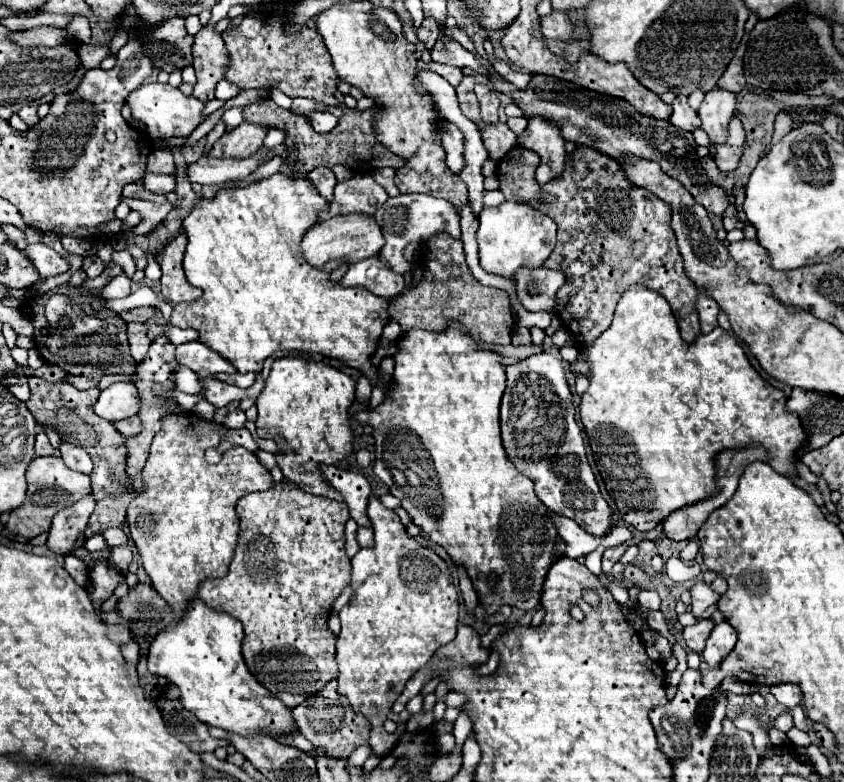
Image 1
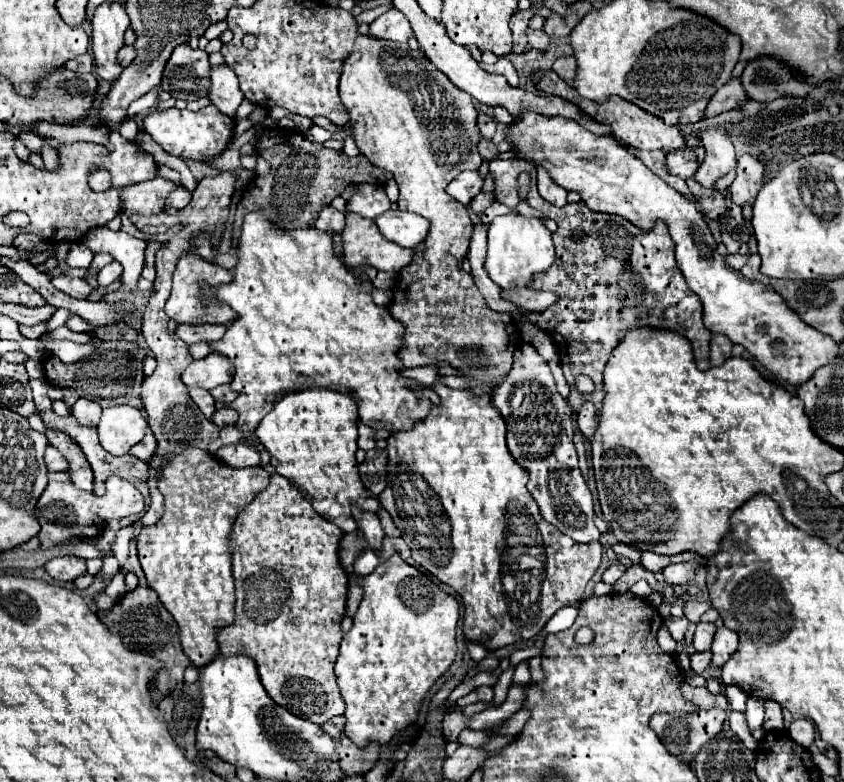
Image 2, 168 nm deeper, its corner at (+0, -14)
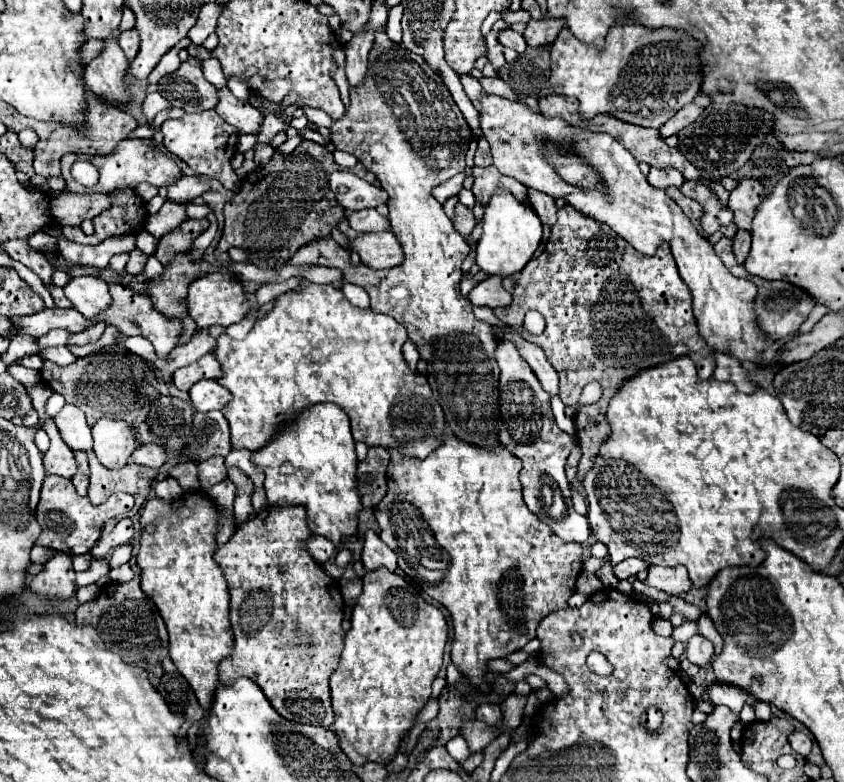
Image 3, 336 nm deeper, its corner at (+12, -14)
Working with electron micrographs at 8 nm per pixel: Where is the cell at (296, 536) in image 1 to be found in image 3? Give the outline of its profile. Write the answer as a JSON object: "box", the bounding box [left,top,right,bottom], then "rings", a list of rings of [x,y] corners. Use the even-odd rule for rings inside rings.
{"box":[214,506,344,726],"rings":[[[302,506],[268,508],[246,524],[238,526],[234,536],[214,552],[214,560],[222,568],[230,588],[230,622],[234,630],[234,654],[220,662],[220,682],[230,686],[234,678],[250,678],[266,694],[268,702],[286,720],[300,724],[330,726],[334,722],[330,702],[330,674],[338,668],[342,654],[342,620],[344,598],[340,584],[330,578],[318,562],[306,552],[304,540],[310,536],[306,526],[306,512]],[[286,566],[282,574],[278,568]]]}

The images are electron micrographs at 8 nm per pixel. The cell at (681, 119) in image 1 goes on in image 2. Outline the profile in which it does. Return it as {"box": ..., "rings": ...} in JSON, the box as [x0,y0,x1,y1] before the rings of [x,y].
{"box":[666,134,700,180],"rings":[[[688,134],[688,136],[684,136],[684,140],[686,140],[686,146],[682,150],[668,152],[666,160],[668,160],[668,172],[686,180],[686,178],[694,176],[694,172],[698,168],[696,146],[700,144],[700,140],[696,134]]]}

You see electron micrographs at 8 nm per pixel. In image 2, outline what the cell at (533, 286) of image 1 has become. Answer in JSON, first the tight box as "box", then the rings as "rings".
{"box":[502,288,558,312],"rings":[[[530,288],[504,290],[502,298],[514,302],[518,308],[528,310],[528,312],[542,312],[558,300],[558,296],[554,292],[536,292],[536,290],[530,290]]]}

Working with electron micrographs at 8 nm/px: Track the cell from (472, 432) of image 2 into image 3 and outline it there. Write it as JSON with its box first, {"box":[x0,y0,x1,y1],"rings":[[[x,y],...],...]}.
{"box":[374,436,582,692],"rings":[[[444,436],[444,444],[438,446],[426,460],[416,460],[416,458],[406,458],[402,456],[398,450],[390,450],[390,466],[388,466],[388,474],[392,476],[392,480],[388,480],[388,494],[384,496],[384,500],[374,508],[378,526],[380,526],[380,538],[384,544],[388,544],[396,554],[398,554],[398,568],[410,576],[430,598],[434,598],[438,604],[442,604],[450,616],[452,616],[452,624],[454,624],[454,642],[452,642],[452,662],[454,666],[460,670],[462,676],[468,678],[468,682],[478,688],[480,692],[490,692],[490,684],[486,680],[486,674],[490,672],[488,662],[494,658],[506,658],[508,654],[524,648],[534,636],[536,636],[536,628],[542,622],[544,616],[548,616],[550,612],[556,610],[564,610],[568,608],[568,598],[574,594],[574,586],[576,586],[576,578],[582,570],[582,546],[578,542],[562,542],[562,538],[558,538],[544,522],[540,522],[540,518],[536,514],[532,514],[524,500],[522,500],[522,484],[518,480],[518,474],[522,470],[522,462],[518,462],[518,458],[514,458],[506,448],[498,448],[498,450],[484,450],[478,446],[472,446],[468,442],[458,440],[456,436]]]}

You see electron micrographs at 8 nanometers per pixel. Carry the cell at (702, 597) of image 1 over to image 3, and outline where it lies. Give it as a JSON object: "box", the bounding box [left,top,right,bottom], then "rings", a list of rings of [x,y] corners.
{"box":[686,634,714,668],"rings":[[[698,634],[692,636],[690,642],[686,644],[686,658],[688,658],[692,664],[700,666],[700,668],[704,668],[706,664],[710,664],[712,656],[714,656],[712,642],[708,642],[706,638],[702,638],[702,636],[698,636]]]}

